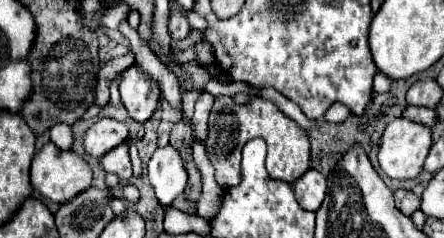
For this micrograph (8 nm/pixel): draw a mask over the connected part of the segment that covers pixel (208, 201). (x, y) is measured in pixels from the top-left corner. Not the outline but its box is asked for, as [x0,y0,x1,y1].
[192,141,224,219]

